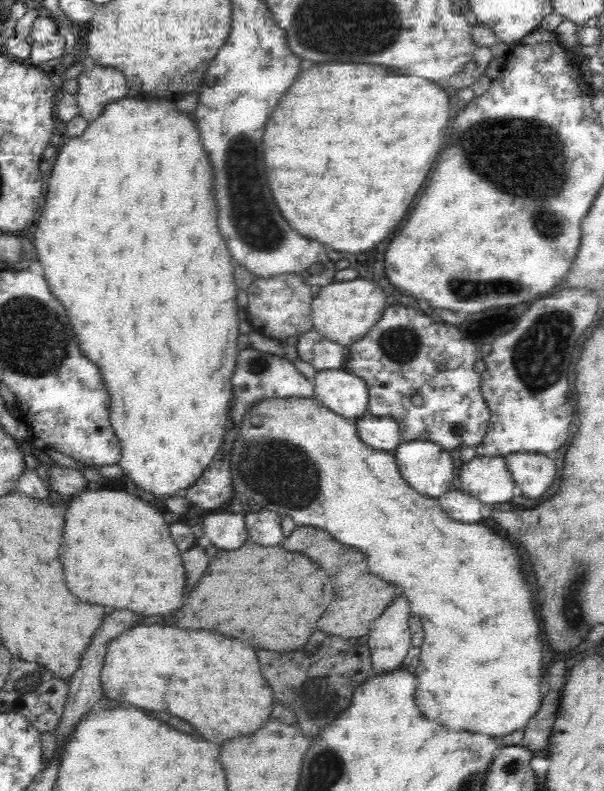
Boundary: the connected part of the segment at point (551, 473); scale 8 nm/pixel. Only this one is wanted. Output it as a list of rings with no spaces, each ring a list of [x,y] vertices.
[[[514,454],[505,459],[509,475],[526,500],[540,500],[556,478],[554,460],[539,454]]]

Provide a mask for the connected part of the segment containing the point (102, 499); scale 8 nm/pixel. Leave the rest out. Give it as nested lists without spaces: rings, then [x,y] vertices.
[[[89,485],[78,494],[75,494],[74,498],[70,500],[67,509],[65,509],[64,530],[62,530],[60,548],[58,548],[58,554],[60,554],[58,560],[60,560],[60,564],[62,564],[64,584],[68,586],[68,590],[72,592],[72,596],[76,596],[76,598],[80,598],[80,600],[94,602],[94,604],[112,606],[112,608],[118,609],[130,608],[130,610],[148,613],[148,616],[170,613],[170,610],[175,610],[176,606],[180,604],[180,600],[182,600],[180,596],[186,594],[186,592],[182,592],[185,570],[182,568],[182,562],[180,562],[181,552],[176,550],[176,546],[174,546],[172,538],[170,538],[168,528],[169,525],[160,512],[146,501],[142,501],[142,499],[136,497],[136,495],[131,495],[127,493],[127,491],[108,488],[105,485]]]

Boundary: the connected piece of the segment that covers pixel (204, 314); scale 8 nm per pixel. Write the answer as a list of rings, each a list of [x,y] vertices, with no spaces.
[[[127,97],[104,110],[104,114],[89,124],[88,130],[80,138],[68,140],[60,150],[60,156],[56,156],[58,160],[48,178],[50,186],[46,192],[42,216],[29,230],[38,261],[44,268],[48,289],[64,306],[78,350],[92,363],[93,368],[97,368],[101,387],[109,398],[107,417],[119,448],[117,465],[121,476],[126,476],[138,490],[144,490],[154,498],[166,499],[192,488],[218,455],[225,436],[224,426],[231,406],[230,400],[234,396],[232,378],[240,352],[236,347],[240,323],[236,316],[238,308],[234,292],[237,290],[227,246],[216,228],[216,206],[212,198],[213,172],[209,170],[208,159],[197,139],[192,118],[178,115],[173,106],[174,103],[170,102],[150,102],[141,97],[140,100]]]

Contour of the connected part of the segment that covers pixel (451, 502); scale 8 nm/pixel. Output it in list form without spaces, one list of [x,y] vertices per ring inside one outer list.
[[[452,488],[439,496],[438,502],[450,520],[474,523],[482,517],[482,503],[470,493]]]

